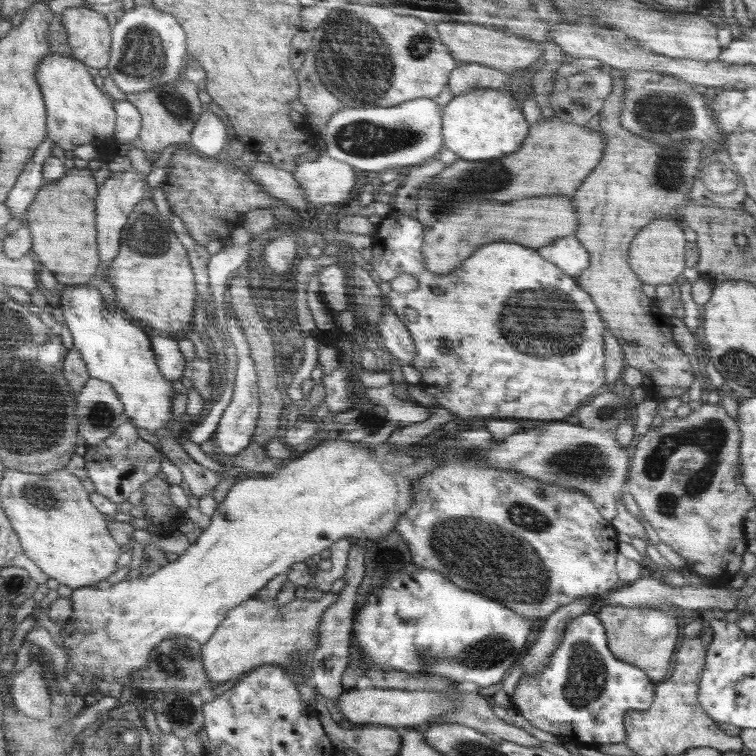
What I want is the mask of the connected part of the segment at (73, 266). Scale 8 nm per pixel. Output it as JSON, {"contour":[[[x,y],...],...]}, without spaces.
{"contour":[[[74,167],[66,170],[61,180],[41,186],[24,219],[34,235],[34,258],[39,265],[46,266],[63,286],[84,286],[96,278],[94,272],[100,262],[97,250],[98,196],[99,189],[92,170]]]}

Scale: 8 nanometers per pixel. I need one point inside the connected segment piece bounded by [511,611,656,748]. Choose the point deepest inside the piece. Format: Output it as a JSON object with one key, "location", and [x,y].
{"location":[582,694]}

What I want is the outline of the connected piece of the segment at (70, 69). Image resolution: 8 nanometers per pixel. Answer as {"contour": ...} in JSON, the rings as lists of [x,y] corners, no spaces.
{"contour":[[[50,52],[46,58],[42,58],[34,75],[44,92],[45,107],[48,109],[48,135],[55,144],[66,151],[90,142],[96,146],[99,158],[112,159],[114,148],[118,146],[114,134],[114,102],[106,98],[100,88],[96,88],[87,66],[73,57]]]}

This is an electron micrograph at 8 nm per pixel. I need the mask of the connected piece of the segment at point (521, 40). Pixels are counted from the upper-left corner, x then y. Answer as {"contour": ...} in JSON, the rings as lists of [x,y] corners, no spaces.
{"contour":[[[439,21],[436,22],[436,27],[440,32],[442,43],[449,48],[454,59],[463,63],[478,63],[506,74],[514,74],[514,72],[526,72],[530,66],[538,63],[542,56],[542,44],[526,37],[518,37],[514,33],[506,33],[490,25]]]}

